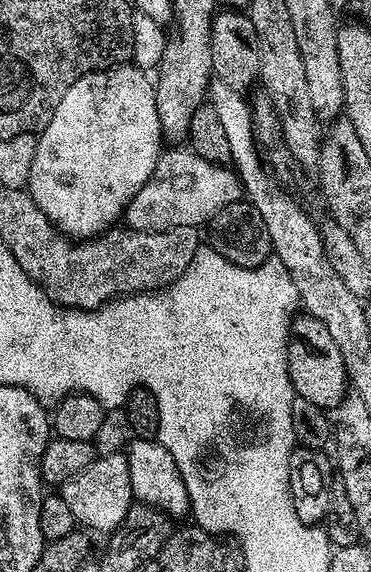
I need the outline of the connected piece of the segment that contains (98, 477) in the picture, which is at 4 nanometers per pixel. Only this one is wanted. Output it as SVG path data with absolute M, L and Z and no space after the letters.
M125 452L95 456L94 461L84 467L84 471L80 471L80 475L62 484L60 495L64 503L68 503L75 522L83 530L95 529L101 535L113 533L116 527L120 527L124 515L128 515L128 507L135 504L132 479L128 479L128 459Z

